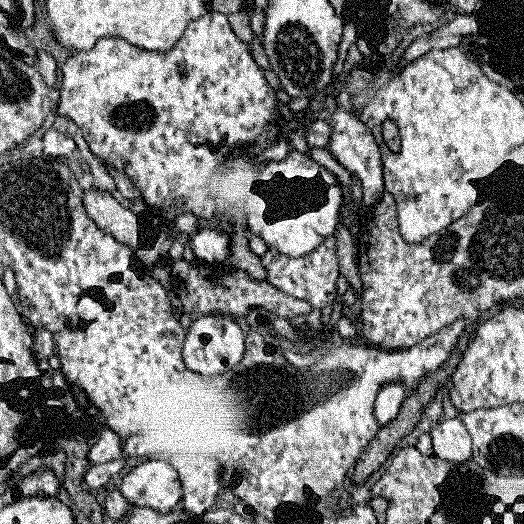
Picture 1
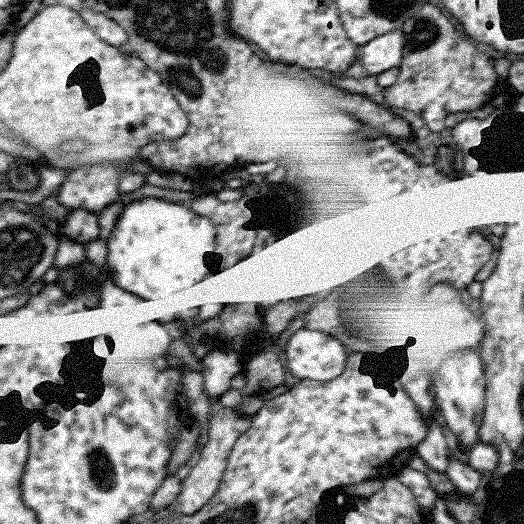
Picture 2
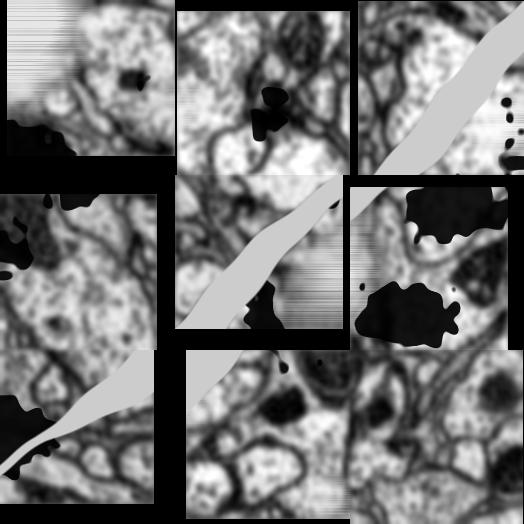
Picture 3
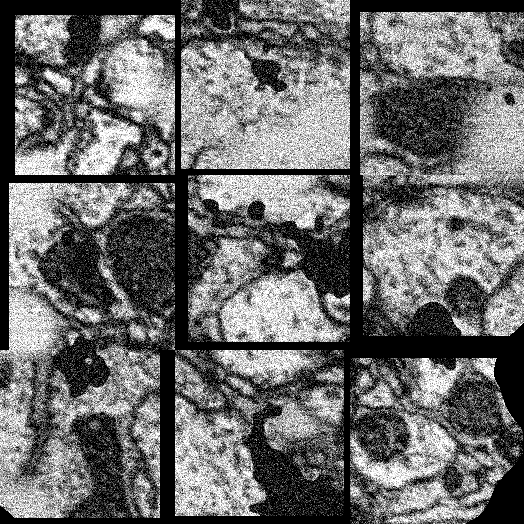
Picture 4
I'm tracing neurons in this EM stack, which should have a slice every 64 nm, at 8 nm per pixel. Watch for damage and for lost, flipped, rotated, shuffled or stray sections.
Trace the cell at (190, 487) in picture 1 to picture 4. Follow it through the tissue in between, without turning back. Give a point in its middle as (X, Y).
(104, 138)

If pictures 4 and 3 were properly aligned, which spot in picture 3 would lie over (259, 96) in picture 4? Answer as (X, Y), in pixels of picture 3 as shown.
(94, 338)

